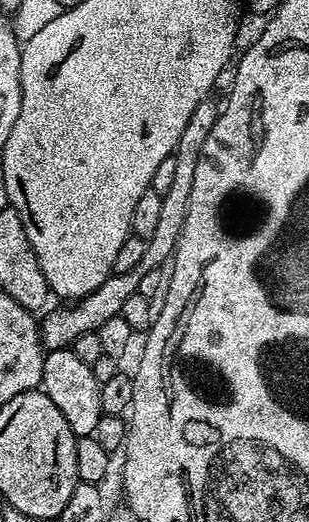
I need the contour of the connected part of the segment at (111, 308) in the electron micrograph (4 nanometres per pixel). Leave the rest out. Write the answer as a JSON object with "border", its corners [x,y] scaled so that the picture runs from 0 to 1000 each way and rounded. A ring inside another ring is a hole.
{"border":[[[670,188],[644,195],[579,262],[579,272],[560,289],[573,308],[570,335],[560,339],[557,358],[524,375],[521,418],[511,420],[498,450],[472,460],[472,481],[463,483],[456,496],[421,521],[366,523],[304,559],[223,584],[233,588],[194,590],[162,602],[146,600],[139,603],[146,609],[136,609],[129,617],[129,653],[142,657],[146,672],[217,669],[265,636],[311,636],[324,632],[330,621],[343,621],[346,613],[385,607],[398,579],[411,569],[450,561],[463,529],[498,513],[534,508],[553,496],[560,481],[570,479],[576,452],[586,448],[586,433],[599,425],[615,352],[628,349],[628,328],[641,316],[650,316],[663,272],[686,257],[689,241],[712,216],[709,197],[699,199],[689,192]]]}

